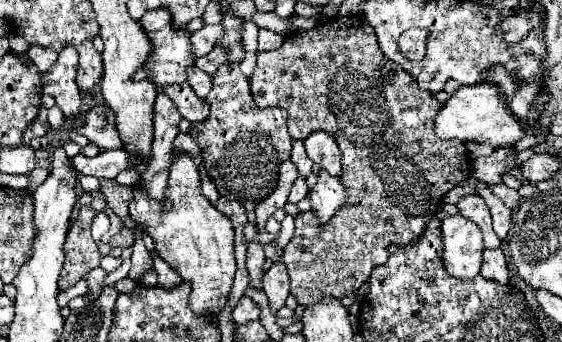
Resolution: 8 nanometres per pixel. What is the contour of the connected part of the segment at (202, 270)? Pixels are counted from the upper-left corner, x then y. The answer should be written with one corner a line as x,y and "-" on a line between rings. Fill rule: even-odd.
173,151
169,165
169,183
161,201
153,201
153,197
149,197
145,185
139,179
133,185
133,201
129,203
129,215
153,237
155,253
163,261
167,261
185,283
191,285
189,307
197,315
217,323
219,313
225,309
235,275
233,225
225,213
217,211
201,195
199,169
193,157
183,151
-
167,201
171,201
171,209
165,209

